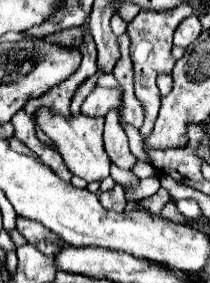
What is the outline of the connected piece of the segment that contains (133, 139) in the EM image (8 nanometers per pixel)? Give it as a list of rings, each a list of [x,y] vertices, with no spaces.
[[[121,118],[120,121],[123,128],[125,128],[125,132],[127,132],[127,138],[129,138],[129,144],[131,144],[131,152],[133,152],[133,154],[137,154],[137,158],[139,158],[139,160],[149,162],[149,160],[145,158],[143,150],[141,150],[141,136],[139,136],[139,132],[137,132],[137,130],[135,130],[135,128],[130,124],[125,124]]]

